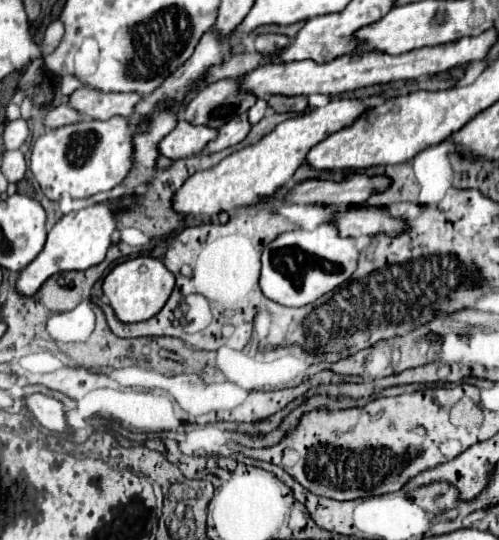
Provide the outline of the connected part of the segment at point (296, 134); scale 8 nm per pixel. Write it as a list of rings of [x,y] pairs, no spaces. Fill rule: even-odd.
[[[332,99],[328,105],[314,109],[312,113],[306,113],[296,119],[288,119],[282,125],[278,125],[272,133],[262,137],[256,145],[244,147],[226,159],[222,159],[218,165],[206,171],[198,171],[192,177],[184,181],[184,185],[174,193],[172,197],[172,209],[178,215],[184,217],[196,217],[196,215],[218,215],[218,213],[230,213],[238,207],[254,205],[270,195],[274,195],[280,187],[284,187],[296,169],[304,163],[306,153],[330,137],[332,133],[338,133],[350,125],[354,125],[362,113],[366,113],[370,107],[364,105],[362,99]]]

